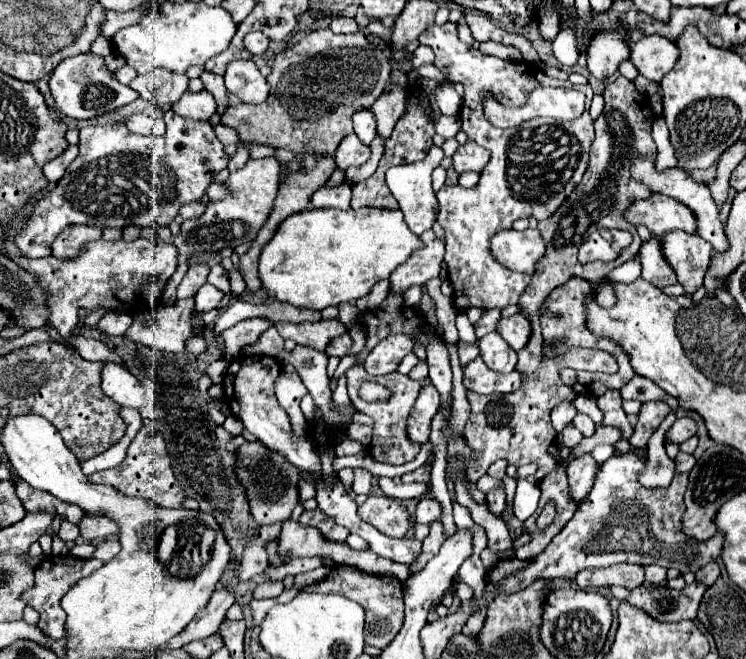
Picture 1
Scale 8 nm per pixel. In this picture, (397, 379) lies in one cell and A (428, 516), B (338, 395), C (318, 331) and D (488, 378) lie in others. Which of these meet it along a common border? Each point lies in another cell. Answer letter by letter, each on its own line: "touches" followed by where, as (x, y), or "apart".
A: apart
B: touches (347, 389)
C: apart
D: apart

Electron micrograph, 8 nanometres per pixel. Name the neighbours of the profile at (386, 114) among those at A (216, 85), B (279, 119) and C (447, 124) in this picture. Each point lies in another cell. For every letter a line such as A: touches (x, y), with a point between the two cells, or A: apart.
A: apart
B: touches (377, 99)
C: apart

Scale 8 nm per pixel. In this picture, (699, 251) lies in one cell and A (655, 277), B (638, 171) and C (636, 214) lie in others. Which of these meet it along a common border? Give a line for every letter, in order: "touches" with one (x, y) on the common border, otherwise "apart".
A: touches (666, 260)
B: touches (706, 241)
C: touches (677, 230)

